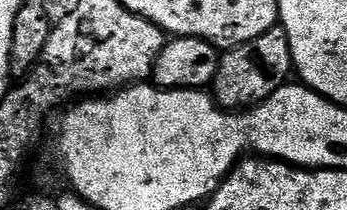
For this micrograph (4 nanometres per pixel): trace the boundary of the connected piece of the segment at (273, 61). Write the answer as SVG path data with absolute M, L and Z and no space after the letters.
M282 26L269 29L261 37L239 47L232 47L220 58L219 68L213 84L213 98L220 107L236 113L258 105L292 78L293 64L289 37L283 32Z

